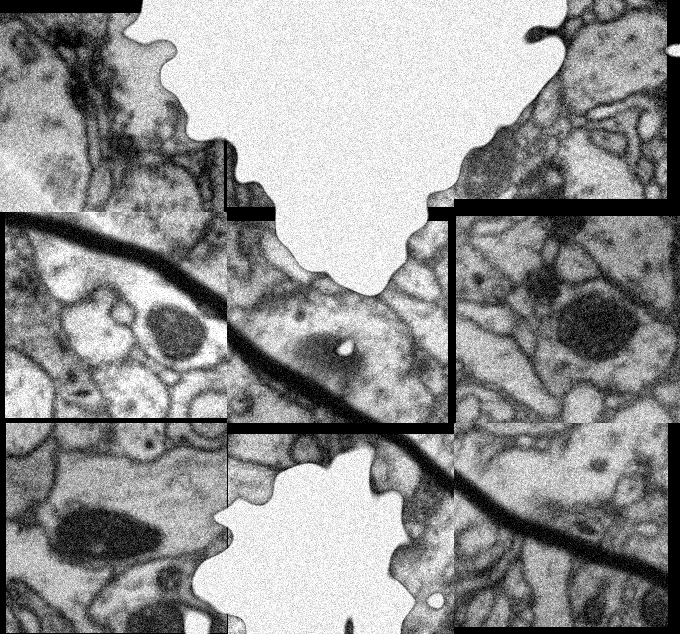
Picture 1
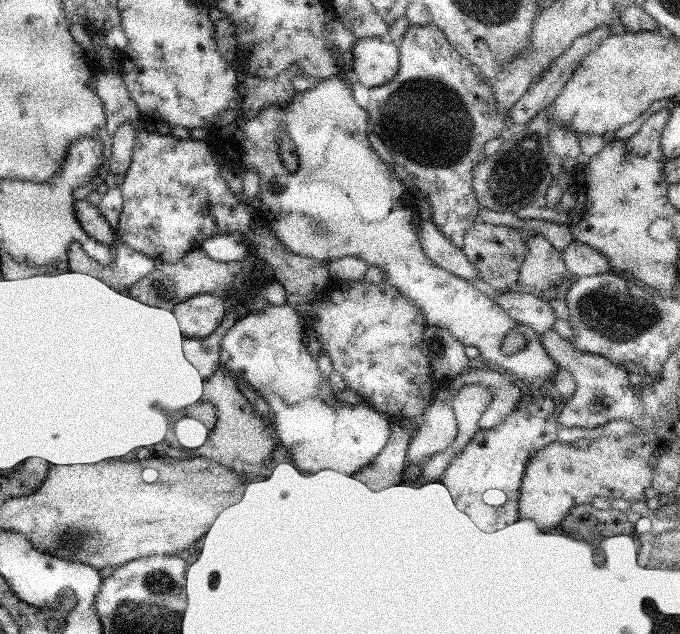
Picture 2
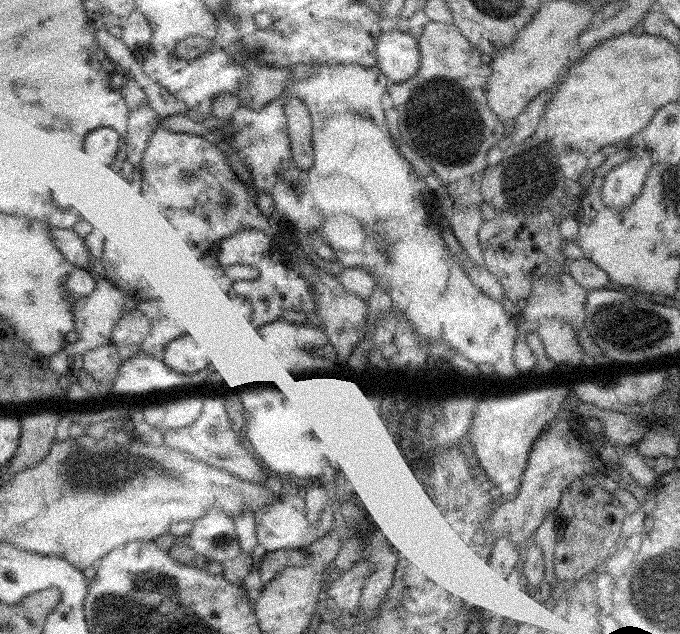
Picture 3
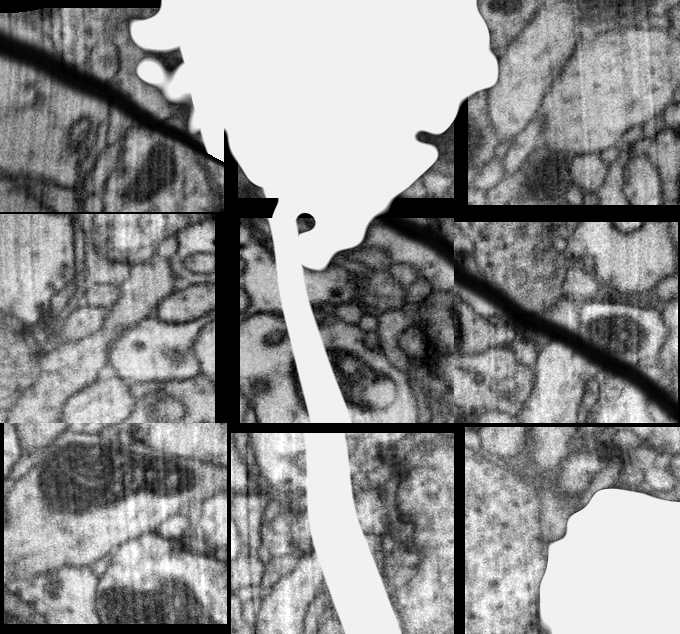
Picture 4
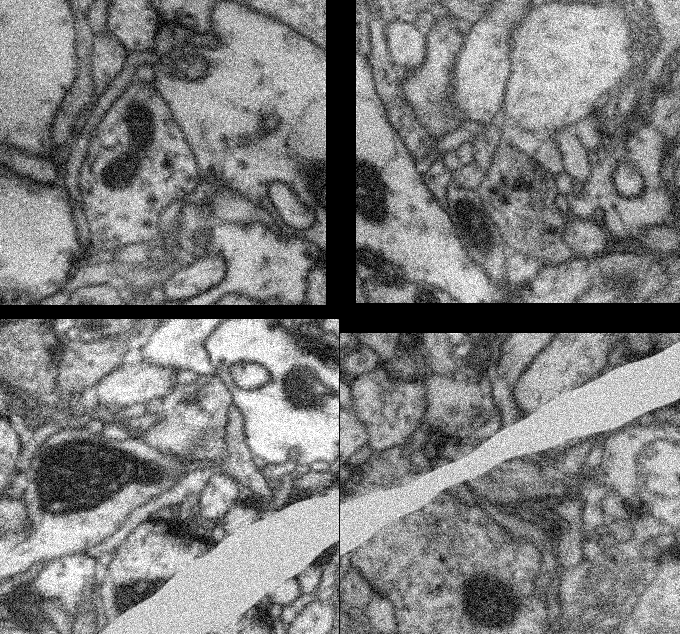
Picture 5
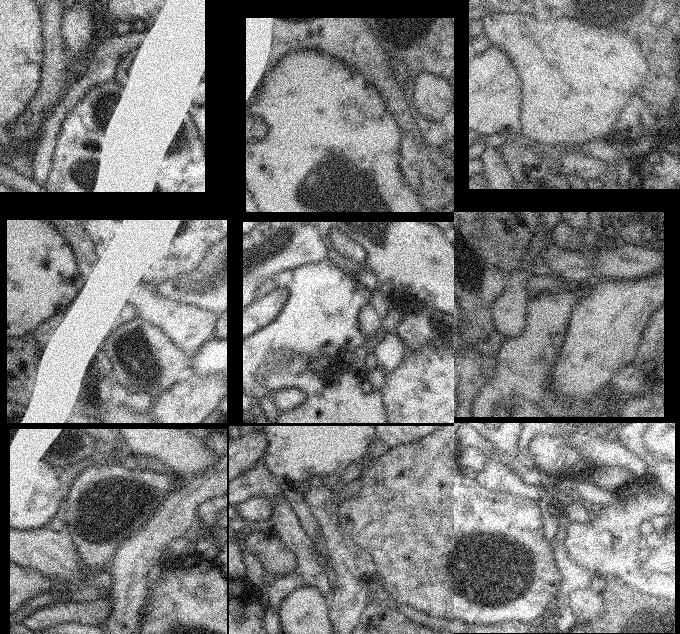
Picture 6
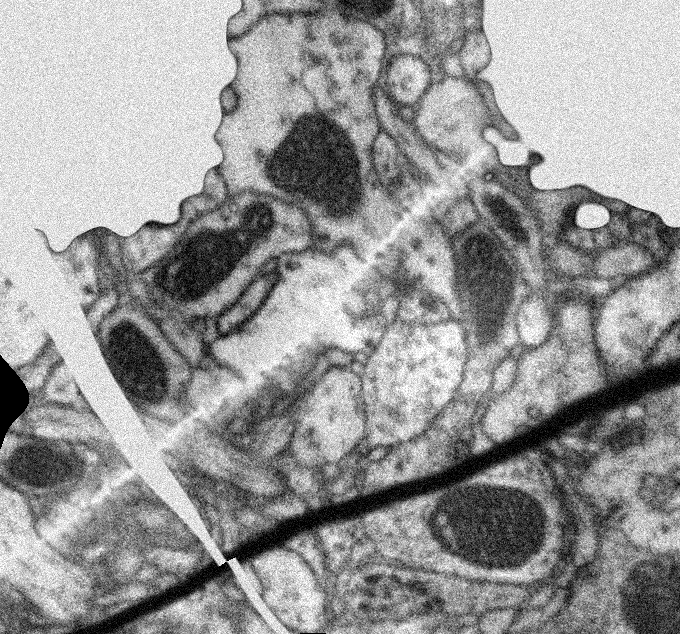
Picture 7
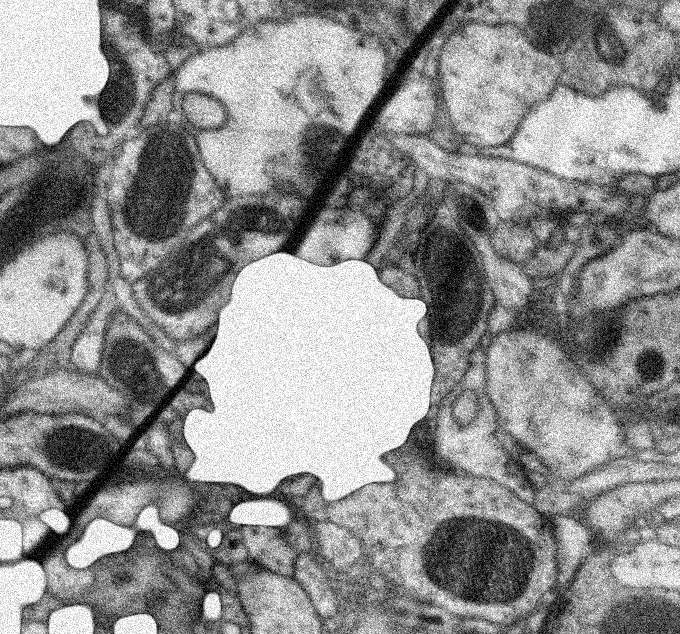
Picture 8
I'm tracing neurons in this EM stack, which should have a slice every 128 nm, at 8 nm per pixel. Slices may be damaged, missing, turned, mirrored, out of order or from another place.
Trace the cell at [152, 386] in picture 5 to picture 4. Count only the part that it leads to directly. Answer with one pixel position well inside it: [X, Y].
[106, 404]

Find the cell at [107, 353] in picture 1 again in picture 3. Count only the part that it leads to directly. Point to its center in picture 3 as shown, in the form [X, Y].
[94, 317]

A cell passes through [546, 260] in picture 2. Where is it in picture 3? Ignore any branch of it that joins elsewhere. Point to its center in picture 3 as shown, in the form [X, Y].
[564, 298]

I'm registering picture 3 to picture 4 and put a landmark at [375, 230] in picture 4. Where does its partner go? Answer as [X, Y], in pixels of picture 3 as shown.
[351, 254]

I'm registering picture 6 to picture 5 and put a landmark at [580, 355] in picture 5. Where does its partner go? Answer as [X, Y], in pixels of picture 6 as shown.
[597, 358]

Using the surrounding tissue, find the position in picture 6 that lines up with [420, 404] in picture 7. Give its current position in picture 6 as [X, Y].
[442, 416]

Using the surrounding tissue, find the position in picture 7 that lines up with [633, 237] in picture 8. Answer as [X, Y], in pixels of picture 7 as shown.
[675, 248]

